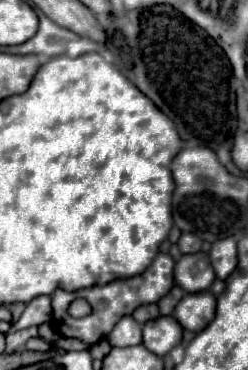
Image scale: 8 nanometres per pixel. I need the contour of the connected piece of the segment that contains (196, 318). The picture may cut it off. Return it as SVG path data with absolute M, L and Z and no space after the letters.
M209 292L187 294L177 304L173 316L185 330L201 332L215 318L215 296Z

